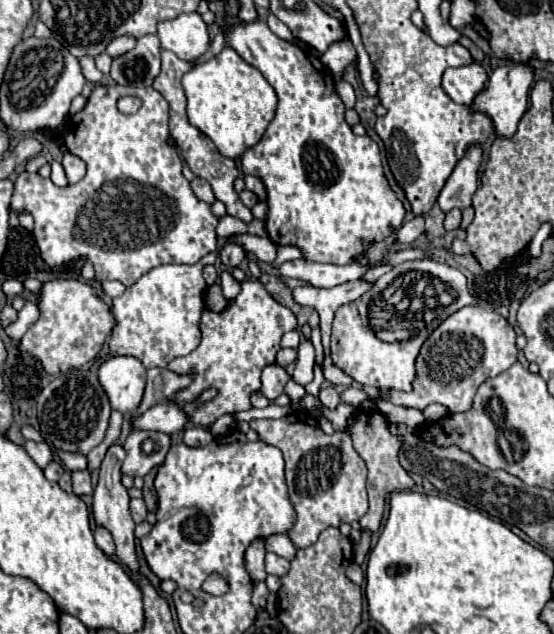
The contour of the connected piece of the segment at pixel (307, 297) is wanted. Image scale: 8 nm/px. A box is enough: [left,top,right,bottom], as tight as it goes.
[294,280,372,354]

